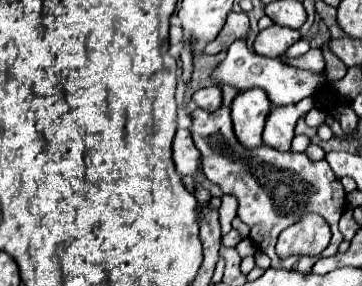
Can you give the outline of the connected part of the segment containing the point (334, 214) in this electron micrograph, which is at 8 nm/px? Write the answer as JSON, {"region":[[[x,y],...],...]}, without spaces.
{"region":[[[221,107],[217,111],[191,111],[191,135],[193,143],[201,153],[201,169],[211,183],[217,183],[225,195],[237,197],[237,217],[249,225],[249,237],[253,243],[271,257],[273,269],[299,269],[299,263],[283,263],[283,259],[275,253],[275,243],[279,233],[293,225],[297,217],[303,213],[321,213],[333,233],[331,245],[327,247],[327,257],[337,253],[343,235],[337,229],[345,207],[345,191],[341,181],[329,169],[327,161],[311,161],[305,153],[281,153],[273,147],[261,145],[255,149],[245,149],[233,129],[231,129],[231,115],[229,107]]]}

